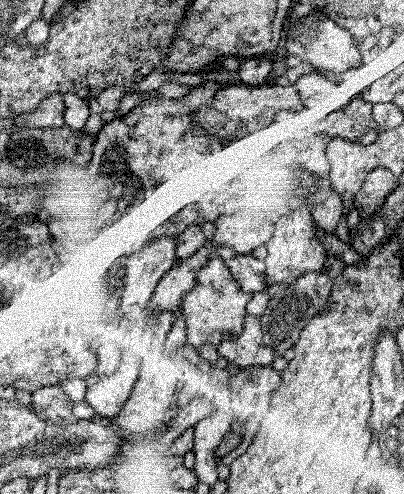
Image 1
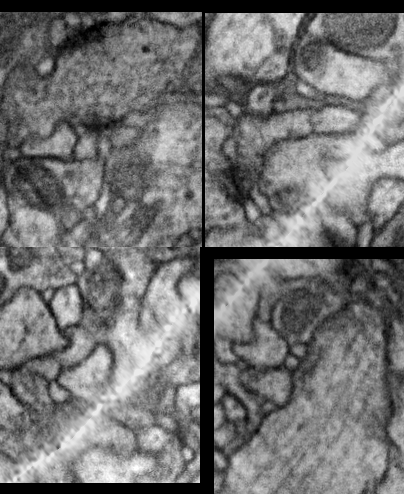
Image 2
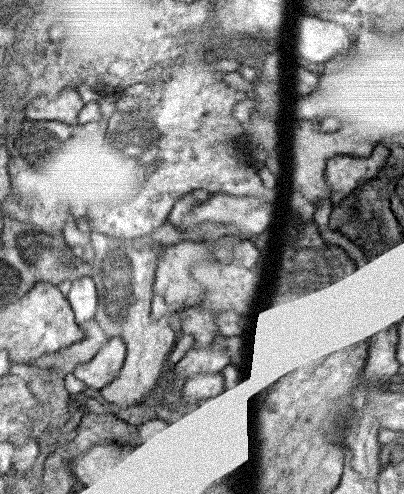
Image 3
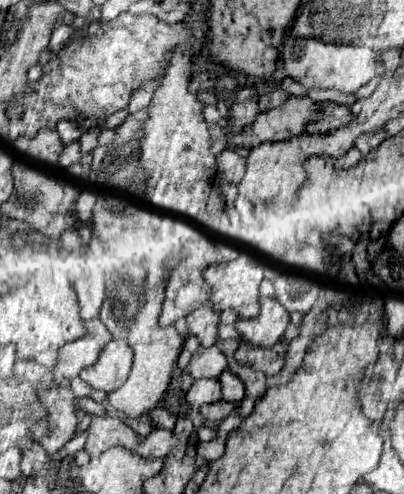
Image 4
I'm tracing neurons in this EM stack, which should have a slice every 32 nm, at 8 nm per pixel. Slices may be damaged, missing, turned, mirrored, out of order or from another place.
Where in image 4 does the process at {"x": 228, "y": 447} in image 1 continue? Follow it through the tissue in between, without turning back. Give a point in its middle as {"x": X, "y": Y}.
{"x": 218, "y": 412}

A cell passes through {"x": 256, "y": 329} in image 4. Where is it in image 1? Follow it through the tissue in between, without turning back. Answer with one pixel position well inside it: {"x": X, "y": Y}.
{"x": 246, "y": 351}

